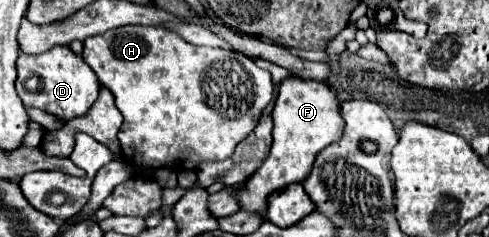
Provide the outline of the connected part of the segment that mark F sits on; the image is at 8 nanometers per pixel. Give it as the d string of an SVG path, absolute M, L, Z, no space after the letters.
M289 76L279 84L279 94L273 106L273 146L269 158L261 168L247 178L241 192L241 208L249 212L261 212L265 218L267 196L281 190L293 182L303 182L313 166L315 156L329 144L341 138L345 130L345 120L341 120L339 98L325 84L317 80L301 80L299 76Z

